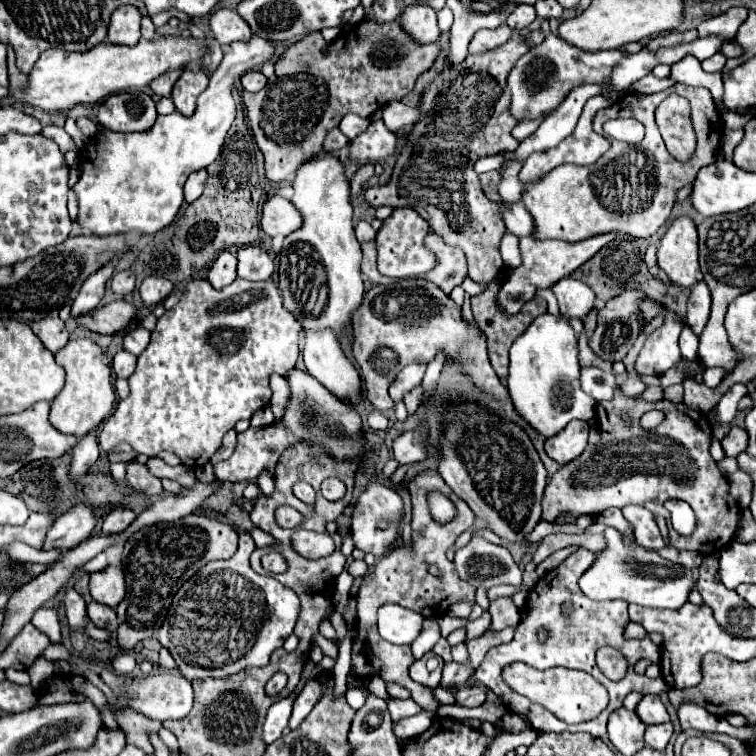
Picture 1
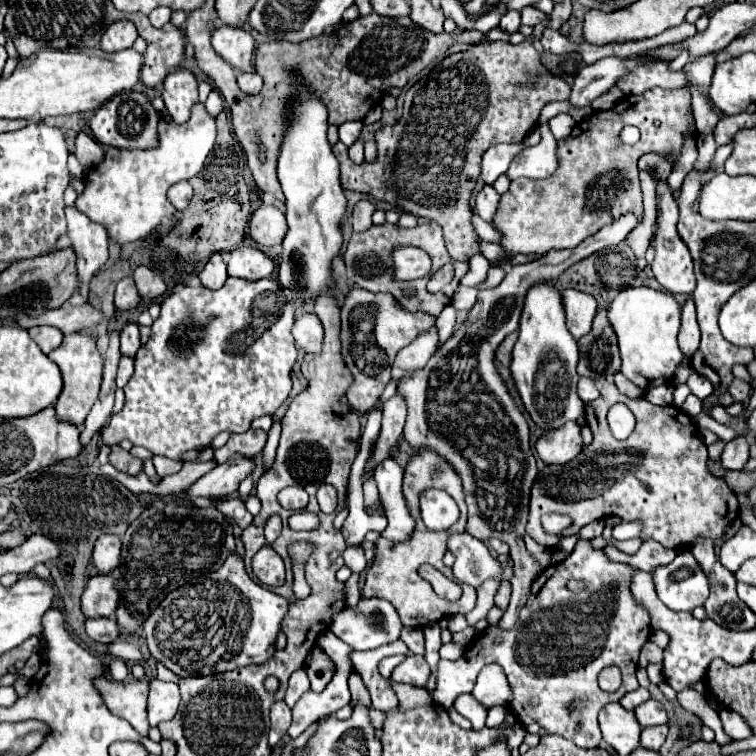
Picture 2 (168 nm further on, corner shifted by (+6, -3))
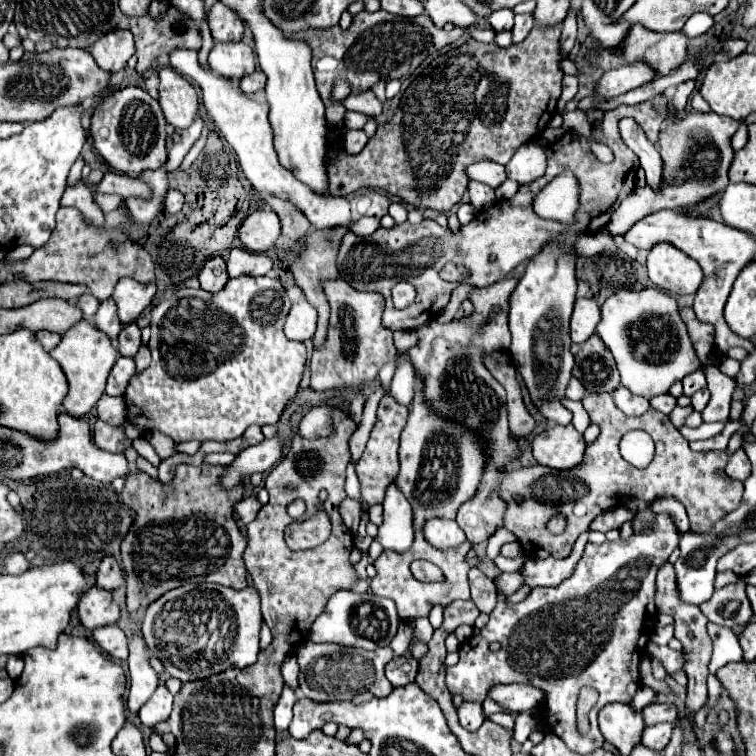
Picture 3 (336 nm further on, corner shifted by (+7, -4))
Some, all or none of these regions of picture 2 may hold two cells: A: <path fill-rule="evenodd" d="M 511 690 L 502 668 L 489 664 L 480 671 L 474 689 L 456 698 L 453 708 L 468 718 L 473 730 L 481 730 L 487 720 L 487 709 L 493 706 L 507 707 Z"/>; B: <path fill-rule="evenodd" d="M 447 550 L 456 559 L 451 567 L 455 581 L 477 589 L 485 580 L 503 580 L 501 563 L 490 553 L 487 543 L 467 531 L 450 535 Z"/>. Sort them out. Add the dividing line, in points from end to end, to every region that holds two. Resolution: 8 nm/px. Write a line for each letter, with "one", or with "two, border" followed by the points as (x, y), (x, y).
A: two, border (471, 692), (471, 695), (486, 709)
B: one

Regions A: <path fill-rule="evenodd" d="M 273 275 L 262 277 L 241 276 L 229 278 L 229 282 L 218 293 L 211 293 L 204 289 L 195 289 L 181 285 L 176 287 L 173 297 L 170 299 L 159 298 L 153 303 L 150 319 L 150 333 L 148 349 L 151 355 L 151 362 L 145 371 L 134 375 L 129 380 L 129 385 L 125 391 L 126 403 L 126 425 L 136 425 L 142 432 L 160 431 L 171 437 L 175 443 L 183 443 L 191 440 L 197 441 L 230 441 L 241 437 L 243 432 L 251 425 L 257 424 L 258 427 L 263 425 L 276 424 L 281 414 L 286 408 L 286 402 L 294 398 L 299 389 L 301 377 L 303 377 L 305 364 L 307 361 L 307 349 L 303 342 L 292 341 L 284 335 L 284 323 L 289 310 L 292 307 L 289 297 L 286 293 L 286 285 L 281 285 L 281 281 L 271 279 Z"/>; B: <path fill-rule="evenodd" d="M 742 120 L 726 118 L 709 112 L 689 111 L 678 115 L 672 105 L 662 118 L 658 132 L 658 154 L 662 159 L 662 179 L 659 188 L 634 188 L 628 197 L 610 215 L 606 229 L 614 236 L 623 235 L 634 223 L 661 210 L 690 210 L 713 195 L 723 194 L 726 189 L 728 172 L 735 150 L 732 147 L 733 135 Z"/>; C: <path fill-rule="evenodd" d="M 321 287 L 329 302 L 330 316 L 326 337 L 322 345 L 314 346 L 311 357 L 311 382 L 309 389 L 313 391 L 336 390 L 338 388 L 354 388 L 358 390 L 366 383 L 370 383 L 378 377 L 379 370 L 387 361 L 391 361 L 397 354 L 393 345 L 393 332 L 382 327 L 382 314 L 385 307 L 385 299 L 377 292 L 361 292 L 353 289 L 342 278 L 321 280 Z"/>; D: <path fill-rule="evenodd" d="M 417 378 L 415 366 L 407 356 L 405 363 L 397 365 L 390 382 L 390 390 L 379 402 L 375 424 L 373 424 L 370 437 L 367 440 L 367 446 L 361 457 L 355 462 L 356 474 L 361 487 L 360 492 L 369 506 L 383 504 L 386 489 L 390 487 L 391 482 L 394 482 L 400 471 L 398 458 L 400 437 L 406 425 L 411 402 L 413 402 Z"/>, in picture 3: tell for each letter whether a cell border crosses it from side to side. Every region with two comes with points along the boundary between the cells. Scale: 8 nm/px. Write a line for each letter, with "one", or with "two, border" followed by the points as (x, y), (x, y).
A: one
B: one
C: one
D: two, border (387, 393), (398, 401), (409, 408)

